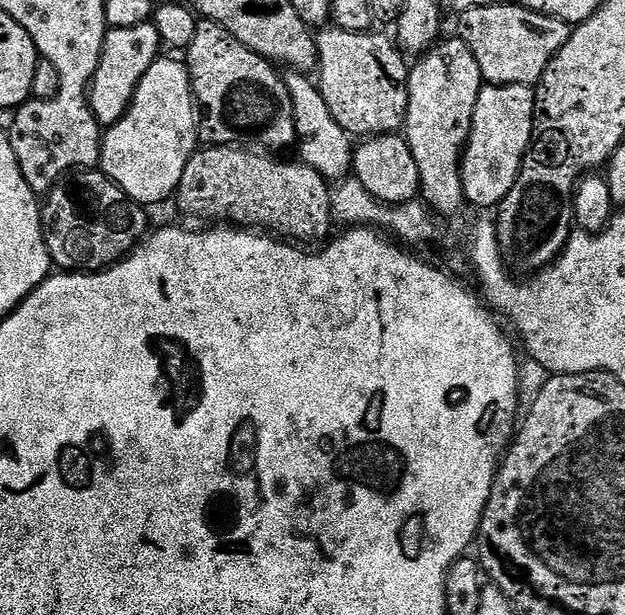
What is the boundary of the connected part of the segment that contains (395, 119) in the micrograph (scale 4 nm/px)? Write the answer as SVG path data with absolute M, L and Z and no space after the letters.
M335 25L324 30L328 29L329 31L319 32L316 35L316 44L320 54L318 86L322 93L322 101L326 101L330 113L334 113L334 121L338 121L338 125L342 125L342 129L353 137L397 134L406 121L410 70L409 64L407 62L404 64L405 56L401 48L391 38L388 40L386 36L376 35L377 33L372 31L350 33Z

